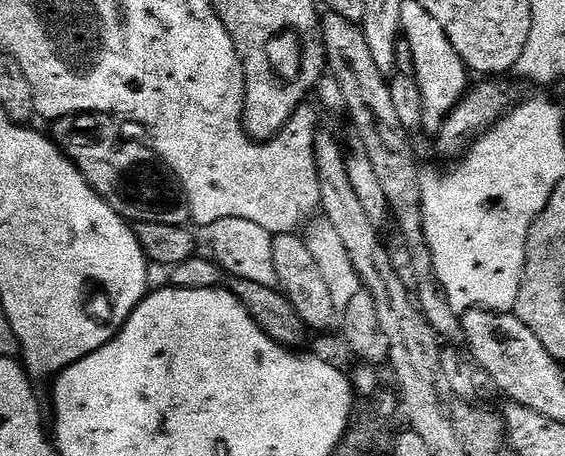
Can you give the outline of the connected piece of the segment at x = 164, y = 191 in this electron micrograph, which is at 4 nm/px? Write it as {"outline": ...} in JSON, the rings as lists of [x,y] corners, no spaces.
{"outline":[[[100,111],[65,115],[52,120],[51,138],[76,163],[95,193],[99,193],[99,197],[103,197],[103,201],[107,201],[107,205],[111,205],[111,209],[115,209],[126,221],[134,224],[159,221],[163,225],[186,226],[191,212],[181,184],[171,182],[166,168],[146,144],[145,148],[133,139],[124,139],[117,123],[114,116]]]}

